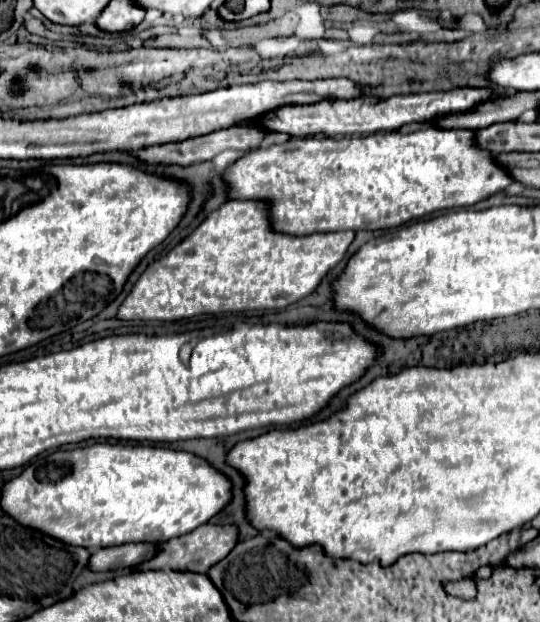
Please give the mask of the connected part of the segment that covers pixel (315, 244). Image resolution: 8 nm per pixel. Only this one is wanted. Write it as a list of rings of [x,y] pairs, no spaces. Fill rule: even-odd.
[[[227,201],[217,211],[209,213],[205,221],[191,231],[179,245],[175,245],[165,257],[149,263],[141,273],[131,293],[125,297],[117,311],[121,321],[179,321],[197,315],[237,313],[253,309],[283,309],[301,297],[309,295],[321,279],[343,259],[353,231],[337,233],[313,233],[303,237],[279,235],[269,229],[267,205],[253,201]]]

